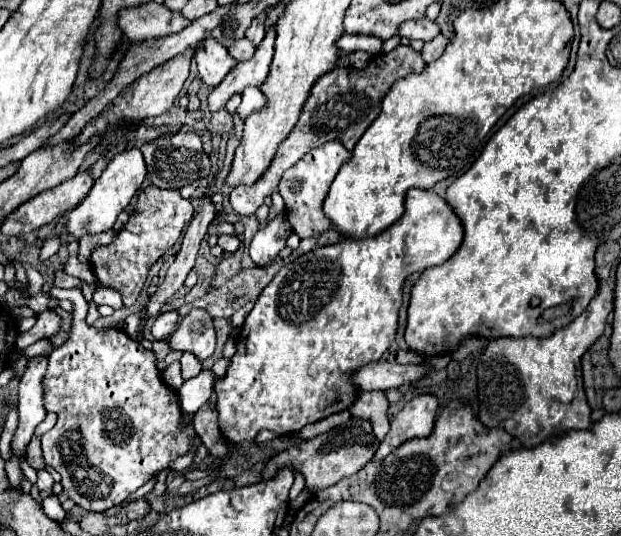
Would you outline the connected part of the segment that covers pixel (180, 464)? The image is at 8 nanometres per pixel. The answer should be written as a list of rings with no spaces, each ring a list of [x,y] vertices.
[[[190,449],[190,453],[186,453],[182,459],[178,457],[176,461],[172,461],[172,463],[168,465],[168,469],[176,471],[176,473],[182,473],[182,471],[186,471],[186,469],[192,465],[192,459],[194,459],[194,451]]]

